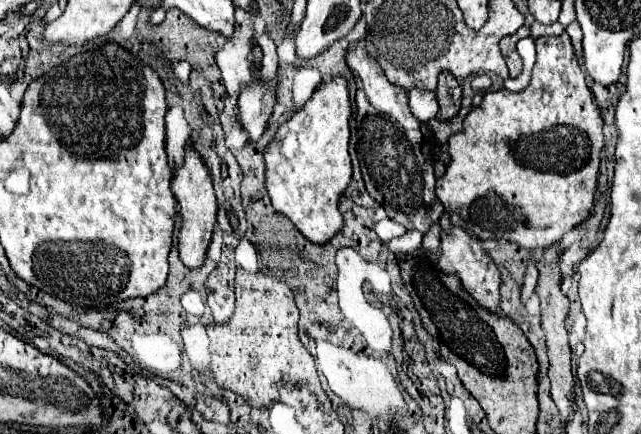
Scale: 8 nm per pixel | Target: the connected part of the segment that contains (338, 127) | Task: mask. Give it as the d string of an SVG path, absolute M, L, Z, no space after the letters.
M335 76L335 80L323 82L315 90L305 108L297 110L279 126L263 154L265 188L273 208L287 216L313 244L327 244L343 226L343 216L337 206L351 180L351 158L347 152L349 118L351 104L347 80Z

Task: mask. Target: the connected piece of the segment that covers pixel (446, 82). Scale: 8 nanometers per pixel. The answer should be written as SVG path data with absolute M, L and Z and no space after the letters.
M451 72L439 74L439 84L437 84L435 94L439 100L439 118L451 120L453 116L457 116L461 108L461 86Z

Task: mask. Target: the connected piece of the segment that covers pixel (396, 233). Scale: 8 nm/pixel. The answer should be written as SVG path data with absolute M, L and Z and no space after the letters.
M389 218L377 222L375 224L375 230L377 230L377 234L379 234L379 238L381 238L383 242L389 242L389 240L393 240L393 238L399 238L399 236L403 236L403 234L407 232L403 226L399 226L397 222L393 222L393 220L389 220Z

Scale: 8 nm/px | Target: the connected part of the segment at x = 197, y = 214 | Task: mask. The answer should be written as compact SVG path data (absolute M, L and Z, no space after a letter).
M191 142L185 144L185 158L183 158L183 164L175 168L173 172L171 188L181 206L181 216L183 216L183 226L179 234L179 254L181 254L183 264L195 270L203 266L203 258L207 254L207 248L213 236L213 224L217 222L217 200L215 200L215 192L213 192L213 184L211 184L207 166L203 158L199 156L199 152L195 152Z

